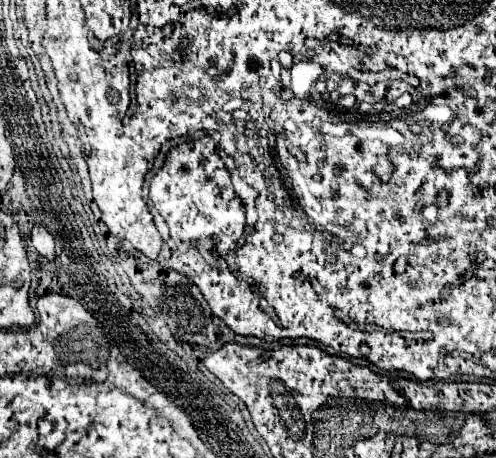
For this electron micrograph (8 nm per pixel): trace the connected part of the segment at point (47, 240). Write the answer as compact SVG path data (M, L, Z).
M34 226L31 230L30 240L40 256L44 256L46 260L54 260L54 238L48 234L46 228Z

